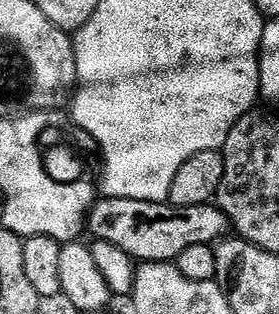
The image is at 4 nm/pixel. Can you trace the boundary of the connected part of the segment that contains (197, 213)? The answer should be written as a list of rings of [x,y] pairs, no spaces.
[[[103,201],[94,206],[93,217],[99,222],[95,225],[95,233],[103,241],[108,241],[111,245],[116,245],[119,249],[124,249],[131,257],[136,257],[136,262],[174,262],[189,247],[198,245],[211,245],[218,237],[223,237],[227,233],[229,217],[218,204],[208,203],[205,205],[184,205],[176,208],[170,203],[160,203],[157,201]]]

